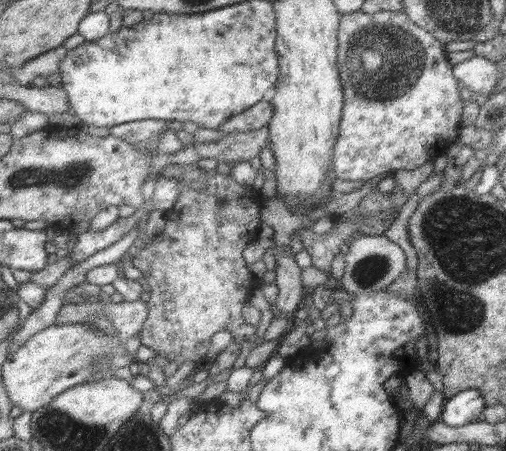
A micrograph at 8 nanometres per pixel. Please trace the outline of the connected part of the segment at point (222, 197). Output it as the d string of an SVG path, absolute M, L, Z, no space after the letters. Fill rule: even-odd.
M169 165L161 170L165 177L177 177L183 183L183 190L179 194L179 200L174 209L165 214L165 231L161 237L171 241L146 241L141 244L141 251L131 258L130 263L138 267L147 281L151 298L148 301L150 314L145 321L141 335L141 343L155 350L156 354L163 353L165 357L177 365L205 359L205 355L211 352L212 337L219 331L229 330L235 334L233 341L250 341L257 328L249 325L241 311L259 281L249 271L248 263L244 258L244 251L248 245L256 241L259 226L262 222L262 206L264 197L260 189L250 185L241 185L241 181L235 181L230 173L218 173L215 169L201 169L197 165ZM199 179L205 180L208 187L197 191L190 185Z

